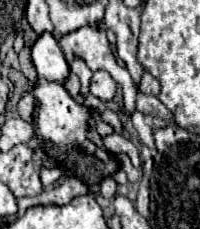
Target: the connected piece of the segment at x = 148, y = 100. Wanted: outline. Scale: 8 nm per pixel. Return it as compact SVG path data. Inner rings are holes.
M138 92L138 100L136 100L136 110L140 110L142 114L150 114L150 116L158 116L166 122L174 122L172 112L156 98L156 96L140 96Z

